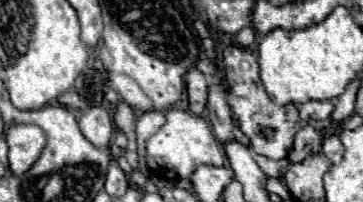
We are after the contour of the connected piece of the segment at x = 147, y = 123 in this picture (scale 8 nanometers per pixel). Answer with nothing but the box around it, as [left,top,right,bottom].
[137,110,164,150]

